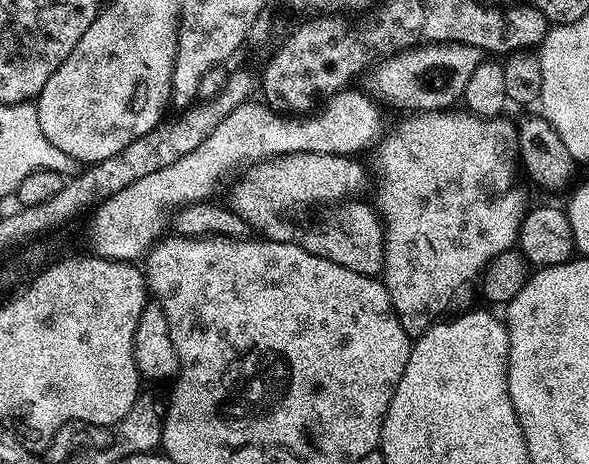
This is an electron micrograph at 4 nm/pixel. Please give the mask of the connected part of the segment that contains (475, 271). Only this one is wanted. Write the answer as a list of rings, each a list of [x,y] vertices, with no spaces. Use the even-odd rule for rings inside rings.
[[[460,112],[460,114],[455,113],[416,113],[412,117],[415,119],[399,127],[395,134],[391,136],[389,134],[377,150],[379,152],[379,162],[383,165],[383,191],[379,194],[379,206],[377,205],[377,213],[383,220],[383,243],[385,244],[381,281],[387,287],[395,313],[399,315],[400,319],[406,320],[409,323],[410,329],[415,332],[426,330],[430,323],[436,321],[440,316],[446,315],[450,311],[447,310],[450,306],[457,305],[466,296],[467,285],[470,282],[472,285],[478,279],[489,260],[493,260],[493,256],[510,250],[516,245],[519,236],[519,222],[525,213],[524,207],[511,206],[509,199],[499,198],[510,188],[511,181],[515,178],[515,170],[517,174],[515,122],[511,120],[506,122],[506,117],[503,116],[497,118],[478,118],[475,114],[466,112]]]

